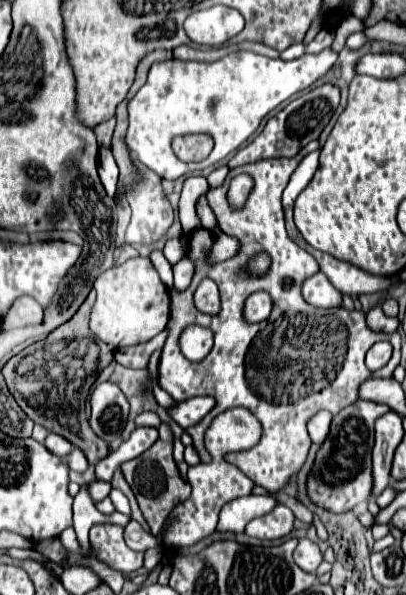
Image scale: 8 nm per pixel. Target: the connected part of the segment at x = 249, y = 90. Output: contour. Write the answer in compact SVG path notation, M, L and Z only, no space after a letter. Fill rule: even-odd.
M327 47L321 53L305 53L293 61L241 51L229 53L215 63L179 59L155 63L149 71L147 83L129 101L127 147L137 161L163 179L179 179L185 173L211 167L237 151L257 131L267 113L323 77L335 65L337 55L339 53L333 51L333 47ZM189 133L207 133L213 137L215 147L207 159L199 163L183 163L175 157L171 151L173 137Z

